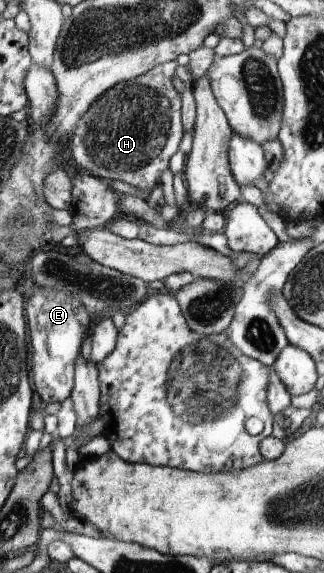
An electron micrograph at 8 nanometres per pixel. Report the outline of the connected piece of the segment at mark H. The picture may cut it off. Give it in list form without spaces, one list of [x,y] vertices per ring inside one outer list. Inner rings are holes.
[[[175,61],[159,64],[133,80],[109,88],[89,106],[75,126],[67,147],[81,171],[107,182],[119,180],[145,192],[161,185],[161,175],[169,169],[171,157],[179,151],[184,133],[181,98],[172,84],[177,66]]]

